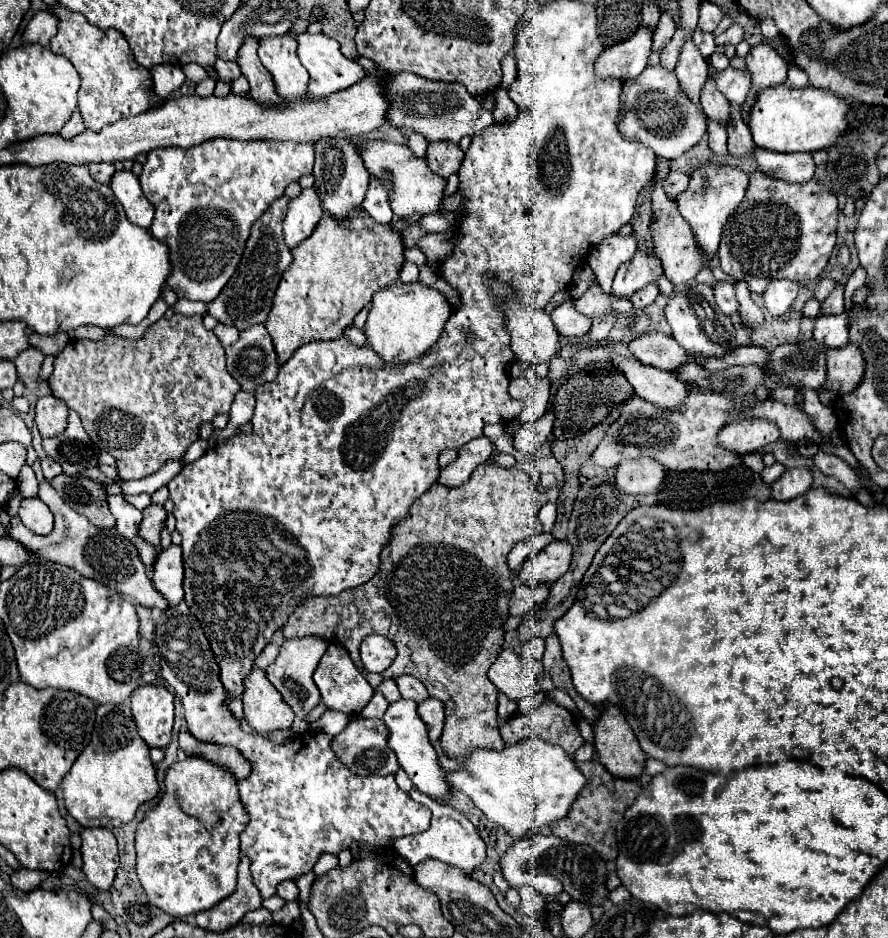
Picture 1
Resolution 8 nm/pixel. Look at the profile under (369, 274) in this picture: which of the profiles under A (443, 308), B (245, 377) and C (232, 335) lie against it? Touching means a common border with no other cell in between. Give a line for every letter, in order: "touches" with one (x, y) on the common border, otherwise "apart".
A: touches (379, 290)
B: touches (272, 342)
C: apart

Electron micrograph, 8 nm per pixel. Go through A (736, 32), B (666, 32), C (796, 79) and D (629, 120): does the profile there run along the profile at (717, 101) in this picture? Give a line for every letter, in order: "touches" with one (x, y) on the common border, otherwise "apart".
A: apart
B: apart
C: apart
D: touches (704, 111)

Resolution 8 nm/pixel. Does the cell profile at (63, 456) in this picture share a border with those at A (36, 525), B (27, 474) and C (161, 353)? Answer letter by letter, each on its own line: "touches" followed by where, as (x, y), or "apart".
A: apart
B: apart
C: touches (85, 428)

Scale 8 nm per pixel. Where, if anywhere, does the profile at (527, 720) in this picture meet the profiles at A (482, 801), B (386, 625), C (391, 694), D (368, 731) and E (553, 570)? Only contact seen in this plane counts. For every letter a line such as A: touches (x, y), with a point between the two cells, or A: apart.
A: touches (545, 741)
B: touches (500, 733)
C: apart
D: apart
E: apart

